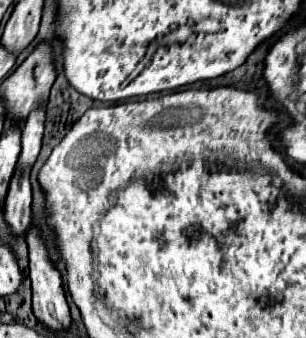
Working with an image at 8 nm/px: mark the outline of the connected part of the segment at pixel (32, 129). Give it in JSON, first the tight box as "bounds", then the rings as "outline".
{"bounds":[16,109,46,171],"outline":[[[46,109],[34,111],[34,115],[24,123],[22,127],[22,151],[16,163],[16,169],[24,171],[26,167],[32,167],[42,145],[42,131],[44,131],[44,121],[46,121]]]}

